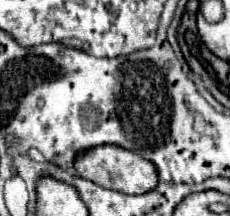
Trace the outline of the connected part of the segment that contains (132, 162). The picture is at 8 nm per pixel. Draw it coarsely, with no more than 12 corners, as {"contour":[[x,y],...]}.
{"contour":[[112,144],[80,152],[74,174],[124,194],[158,182],[150,160]]}

